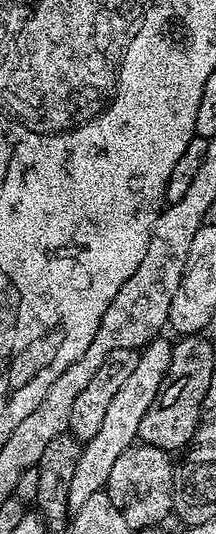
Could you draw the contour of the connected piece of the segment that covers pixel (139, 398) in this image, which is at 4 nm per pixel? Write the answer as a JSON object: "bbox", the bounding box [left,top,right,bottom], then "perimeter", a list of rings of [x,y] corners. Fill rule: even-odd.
{"bbox":[68,335,174,511],"perimeter":[[[159,335],[144,346],[136,363],[136,368],[132,371],[132,376],[125,381],[124,387],[120,387],[120,391],[116,391],[116,396],[112,398],[112,403],[108,406],[108,412],[100,431],[96,431],[96,435],[92,435],[92,439],[88,439],[83,444],[80,463],[76,463],[76,472],[73,473],[72,479],[68,483],[68,507],[71,511],[84,507],[84,502],[91,495],[96,495],[105,490],[108,475],[111,473],[116,459],[120,459],[120,455],[124,455],[124,451],[128,451],[128,447],[138,441],[140,419],[144,419],[144,414],[148,412],[148,407],[152,407],[152,399],[156,399],[156,395],[168,375],[168,363],[172,363],[174,347],[169,340],[166,342],[164,338],[165,336]]]}

